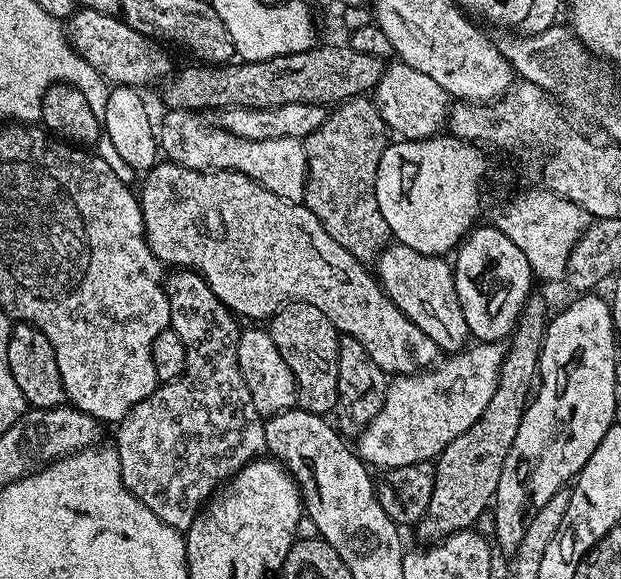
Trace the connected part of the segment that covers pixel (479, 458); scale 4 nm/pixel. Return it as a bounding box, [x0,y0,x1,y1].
[417,292,548,543]

